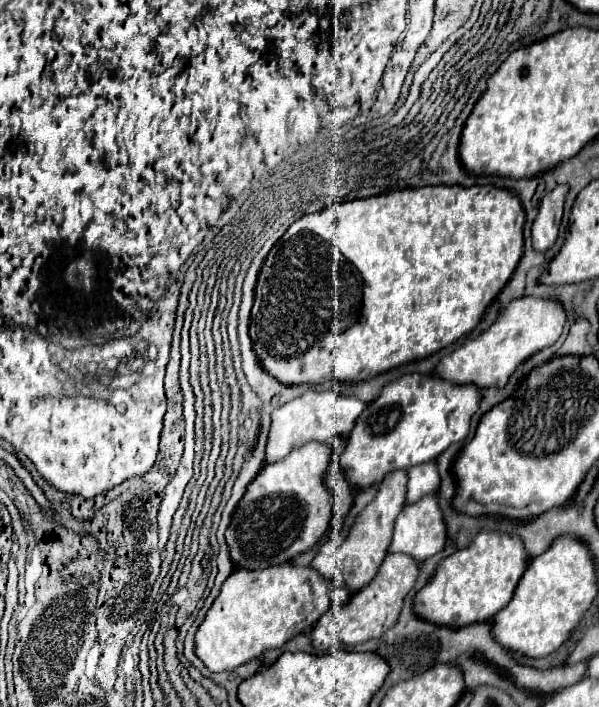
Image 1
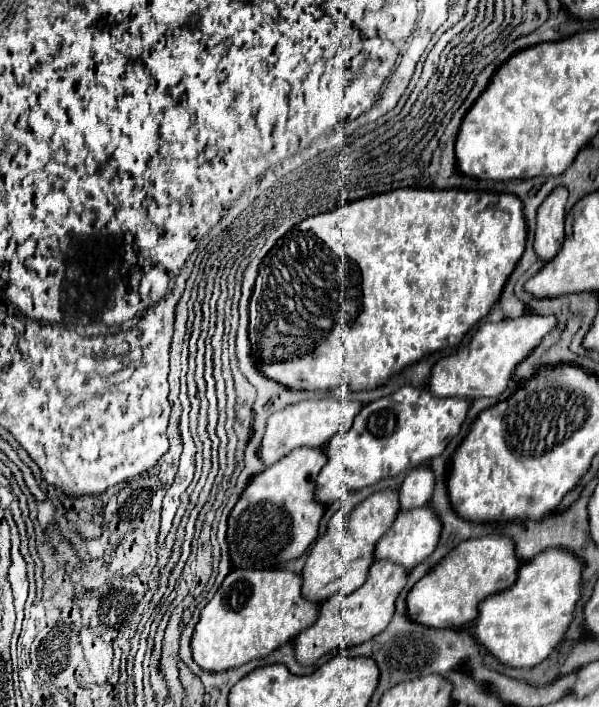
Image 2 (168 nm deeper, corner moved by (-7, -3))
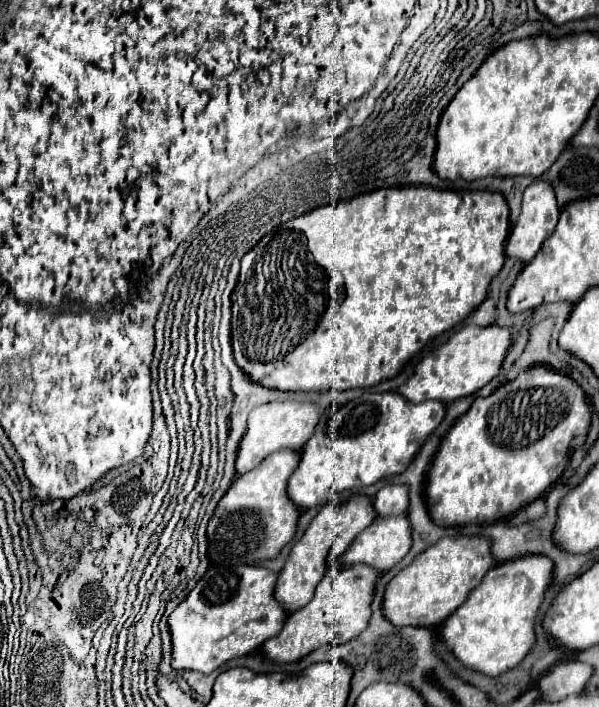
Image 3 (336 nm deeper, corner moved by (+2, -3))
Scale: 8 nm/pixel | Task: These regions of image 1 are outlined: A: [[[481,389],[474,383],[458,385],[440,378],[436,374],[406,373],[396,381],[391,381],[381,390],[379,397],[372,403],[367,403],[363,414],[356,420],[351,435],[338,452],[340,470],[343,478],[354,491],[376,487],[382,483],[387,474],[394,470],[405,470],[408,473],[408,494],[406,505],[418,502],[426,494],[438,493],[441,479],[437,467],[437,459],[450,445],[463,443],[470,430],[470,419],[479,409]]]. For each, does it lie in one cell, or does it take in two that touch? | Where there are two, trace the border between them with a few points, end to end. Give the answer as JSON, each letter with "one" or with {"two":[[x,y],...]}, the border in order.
{"A":{"two":[[436,461],[424,461],[421,464],[413,465],[406,471]]}}

